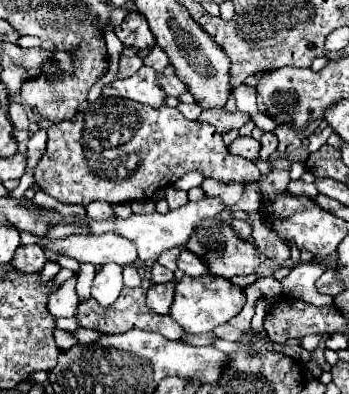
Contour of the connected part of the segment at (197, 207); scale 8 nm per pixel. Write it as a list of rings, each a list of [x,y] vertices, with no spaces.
[[[203,197],[201,201],[189,201],[187,205],[183,205],[179,209],[173,209],[167,215],[161,215],[161,213],[155,211],[151,215],[135,215],[133,213],[129,219],[115,219],[115,221],[103,221],[103,223],[93,221],[91,217],[83,217],[83,221],[89,221],[93,233],[115,231],[115,233],[121,233],[123,237],[127,237],[129,241],[133,241],[135,247],[137,247],[137,253],[139,253],[141,261],[149,261],[149,259],[157,261],[159,255],[165,249],[185,247],[187,241],[189,241],[189,237],[199,227],[199,223],[205,221],[205,219],[209,219],[209,217],[215,217],[217,213],[221,213],[223,207],[225,207],[225,203],[223,203],[221,197]]]

